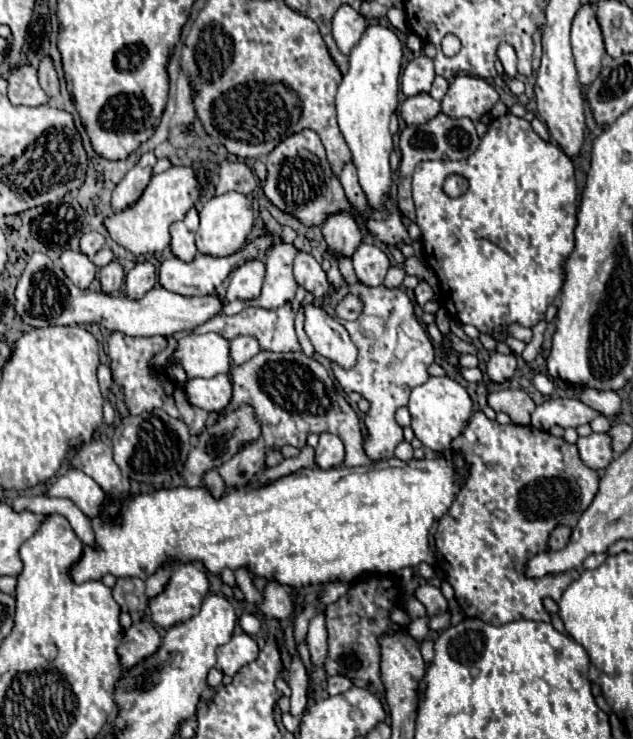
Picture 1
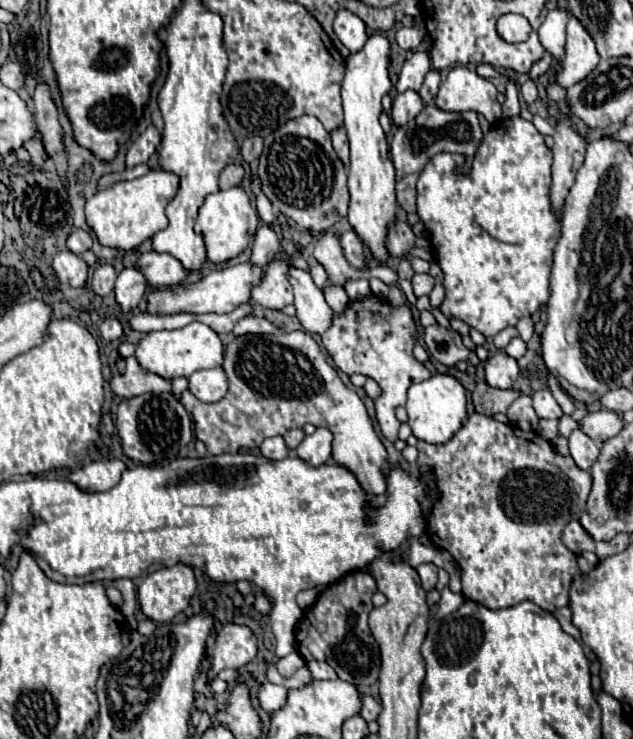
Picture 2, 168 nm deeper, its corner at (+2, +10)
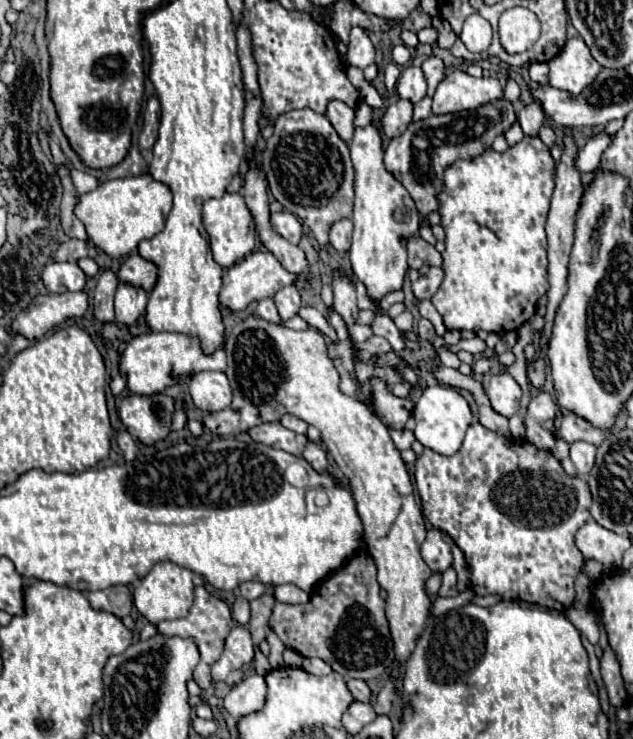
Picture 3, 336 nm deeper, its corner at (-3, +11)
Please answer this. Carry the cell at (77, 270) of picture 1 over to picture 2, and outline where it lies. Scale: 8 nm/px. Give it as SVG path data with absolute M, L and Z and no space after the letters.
M62 250L54 256L52 266L54 266L56 278L60 284L72 286L72 288L80 288L86 284L88 264L82 260L82 256L78 256L70 250Z

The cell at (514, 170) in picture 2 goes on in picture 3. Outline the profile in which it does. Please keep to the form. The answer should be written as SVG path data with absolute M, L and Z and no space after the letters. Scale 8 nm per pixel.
M525 137L505 153L487 149L473 161L455 161L445 171L441 199L441 227L445 229L443 271L445 279L431 297L447 329L507 333L519 329L535 315L539 297L547 293L547 237L545 219L549 213L553 183L553 159L539 137Z

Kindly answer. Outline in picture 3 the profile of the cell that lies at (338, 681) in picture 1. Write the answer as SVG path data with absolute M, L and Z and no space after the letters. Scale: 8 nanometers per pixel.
M313 657L313 659L303 659L303 669L305 669L307 673L313 673L313 675L327 675L327 673L331 673L331 667L329 667L325 661L317 659L317 657Z

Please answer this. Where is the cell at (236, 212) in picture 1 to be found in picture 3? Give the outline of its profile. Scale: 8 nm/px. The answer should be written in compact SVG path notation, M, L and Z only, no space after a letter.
M225 193L221 199L209 199L203 203L203 227L209 233L209 243L213 251L213 259L221 267L231 267L249 255L255 247L255 229L253 217L239 193Z

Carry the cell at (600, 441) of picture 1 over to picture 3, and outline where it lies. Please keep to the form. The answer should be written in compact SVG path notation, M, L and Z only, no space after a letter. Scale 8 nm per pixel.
M577 441L571 445L571 461L577 469L579 475L587 475L591 471L591 467L595 465L595 445L589 445L585 441Z

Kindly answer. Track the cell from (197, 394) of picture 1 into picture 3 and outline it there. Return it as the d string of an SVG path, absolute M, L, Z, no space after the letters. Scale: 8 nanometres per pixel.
M199 371L191 377L189 391L195 407L205 413L215 413L231 405L231 385L225 373Z

